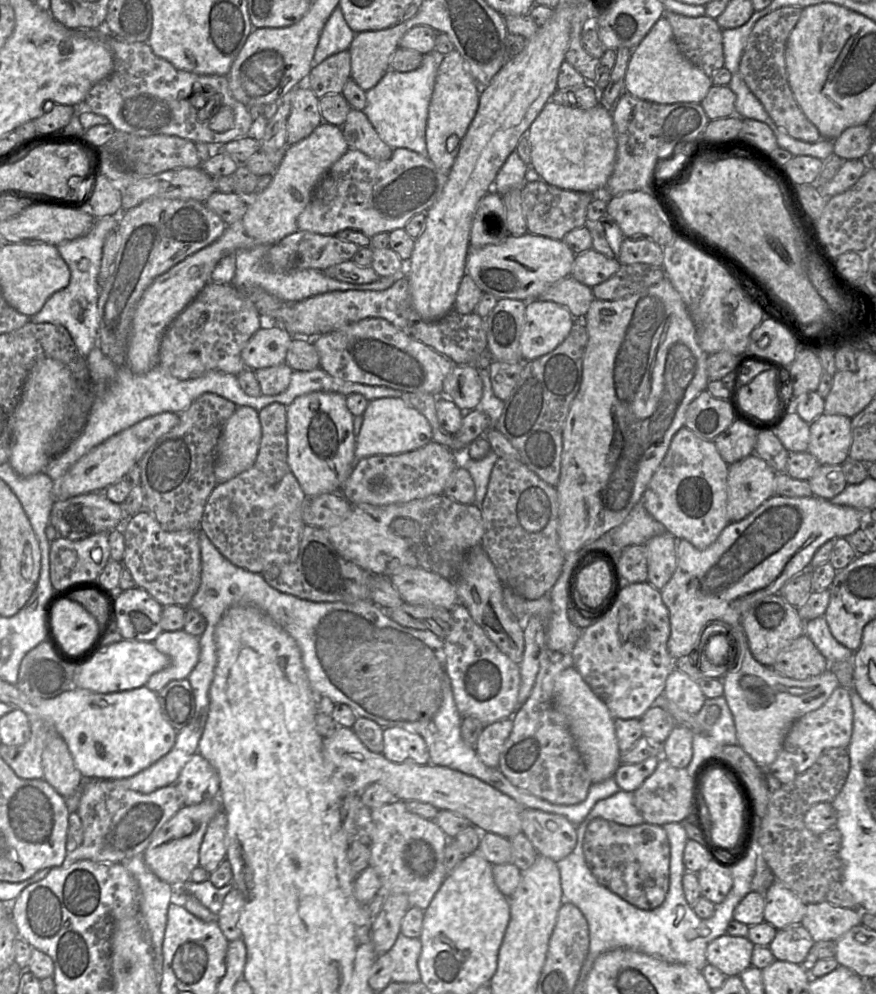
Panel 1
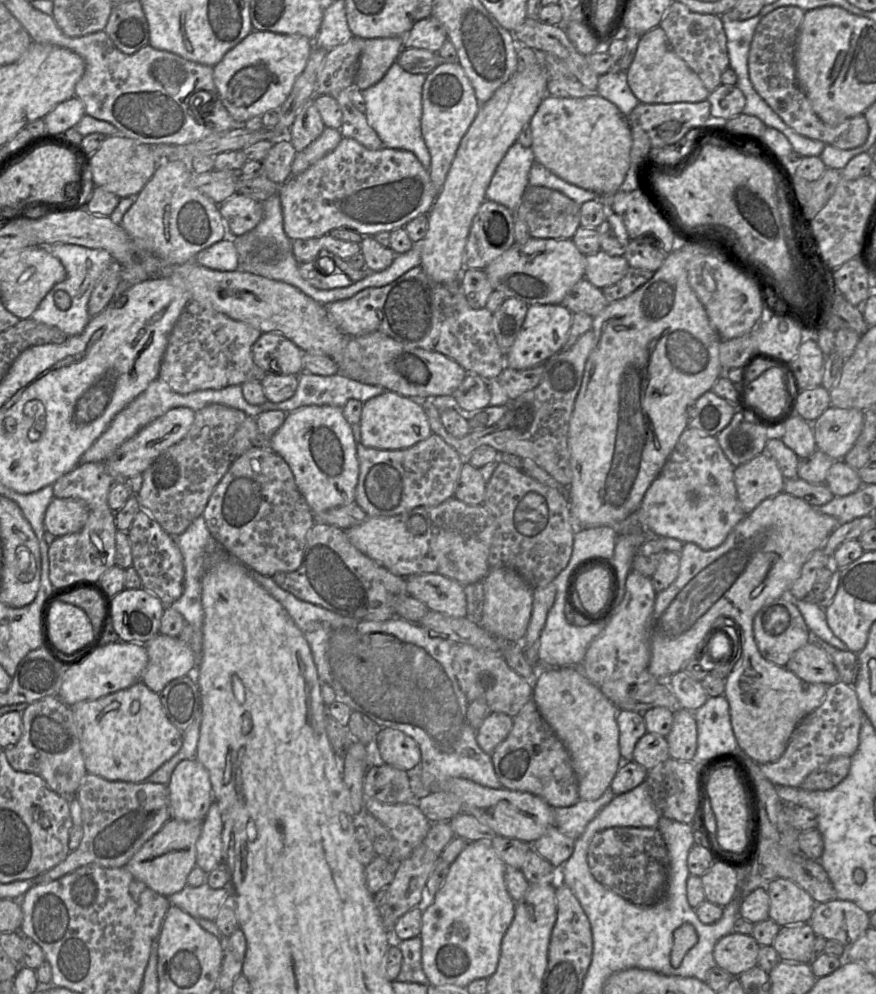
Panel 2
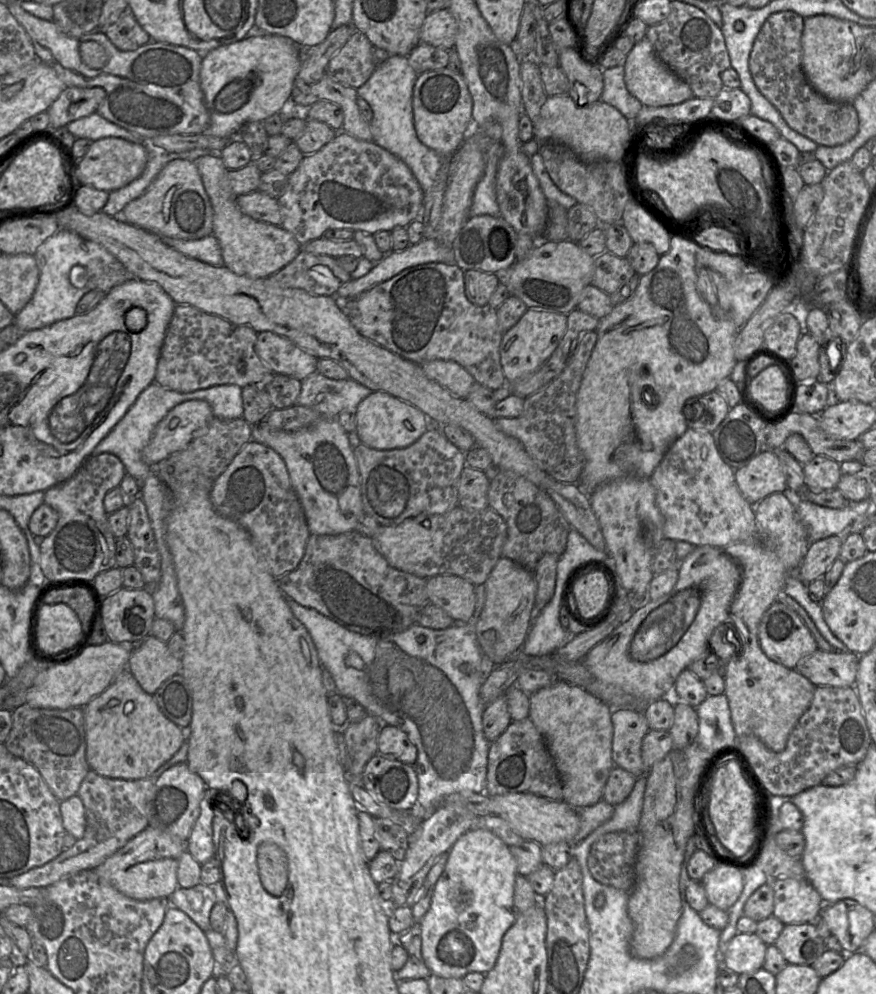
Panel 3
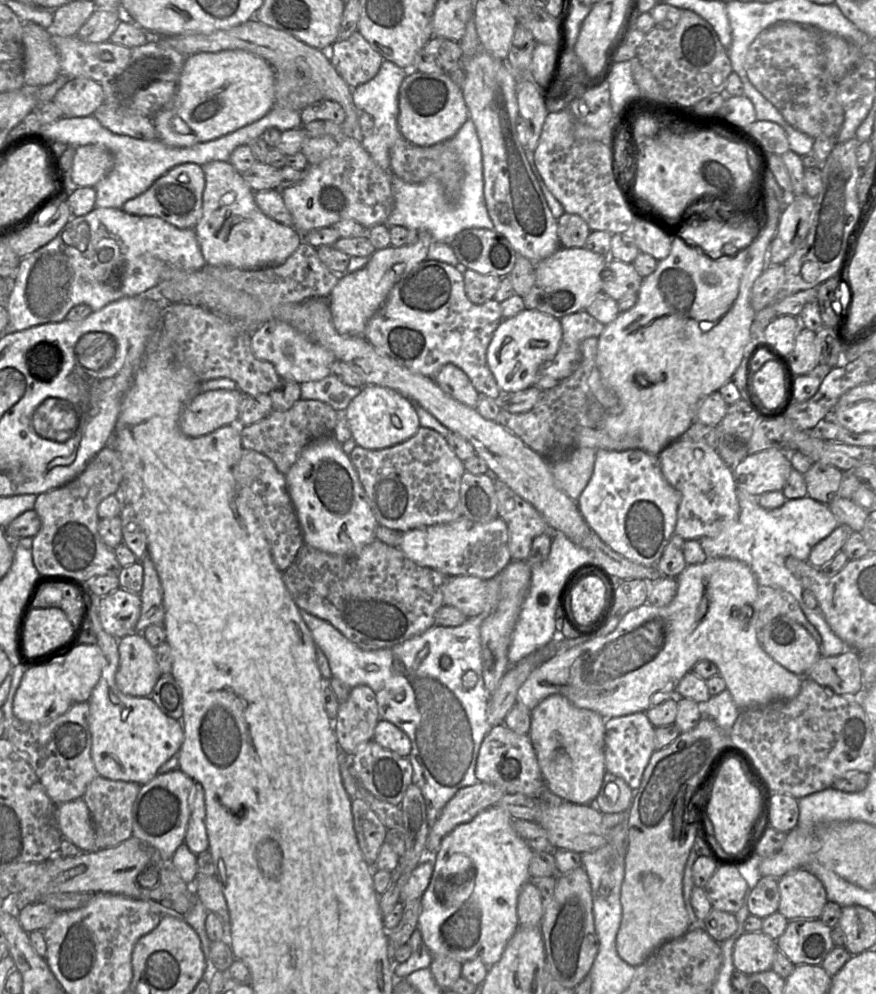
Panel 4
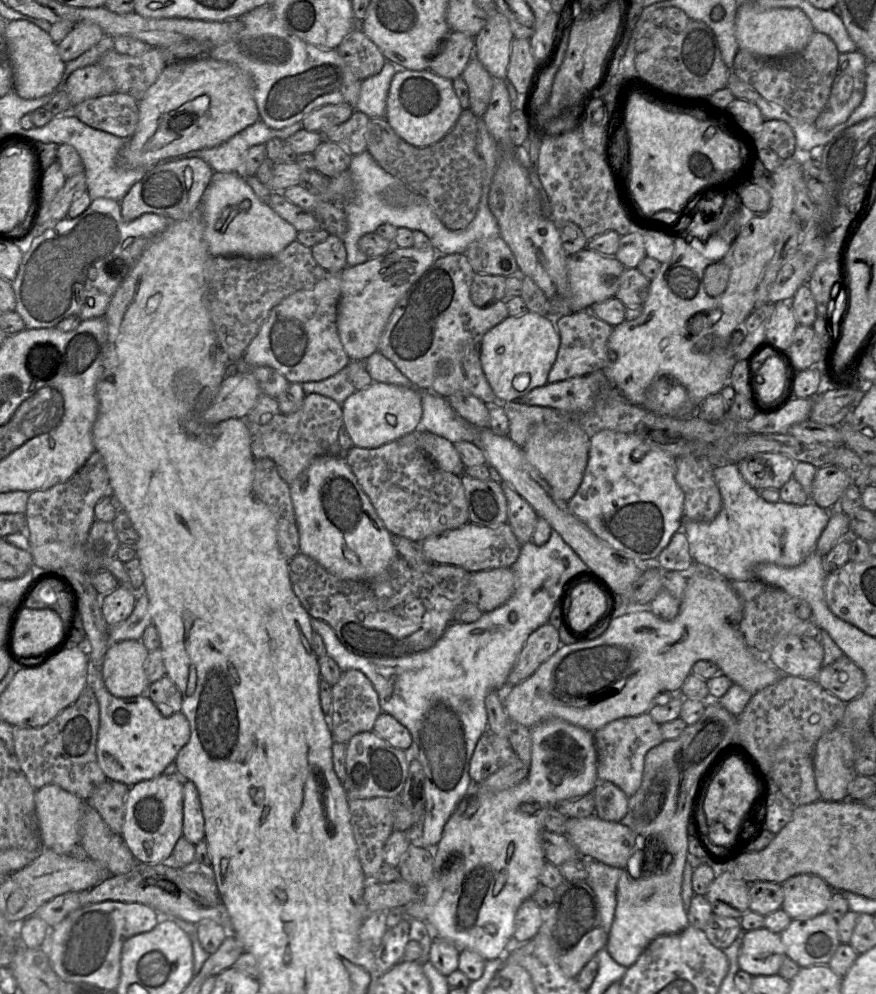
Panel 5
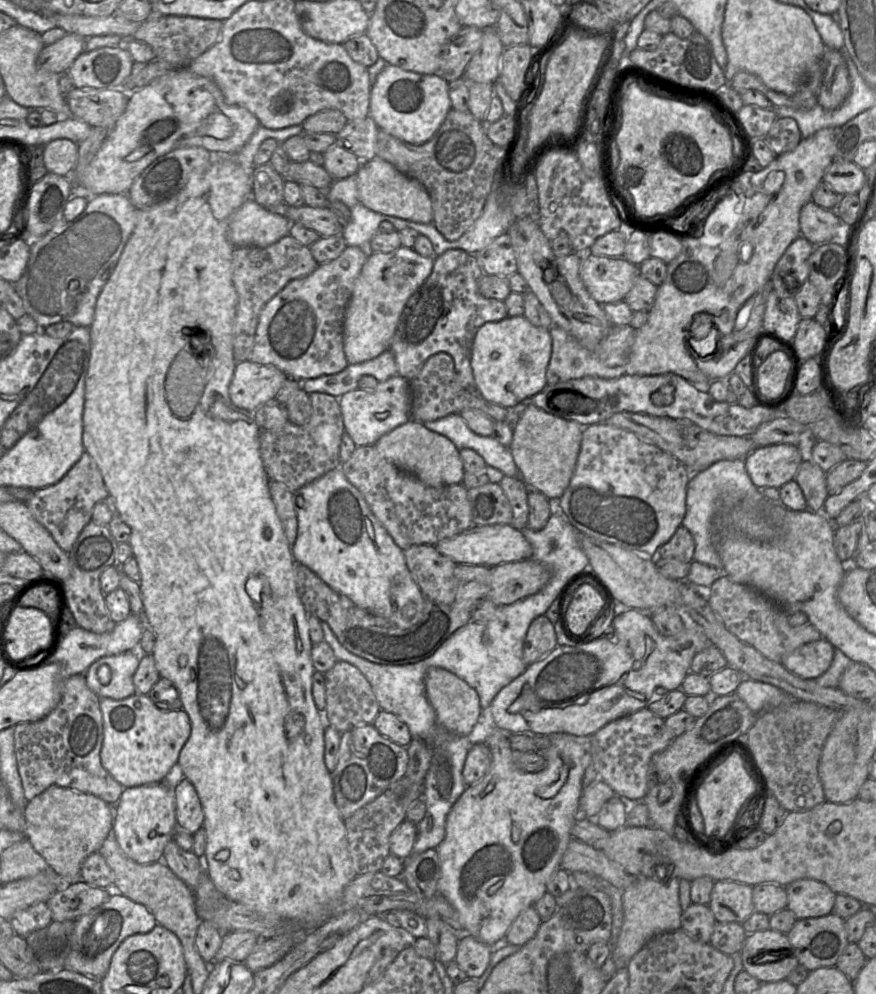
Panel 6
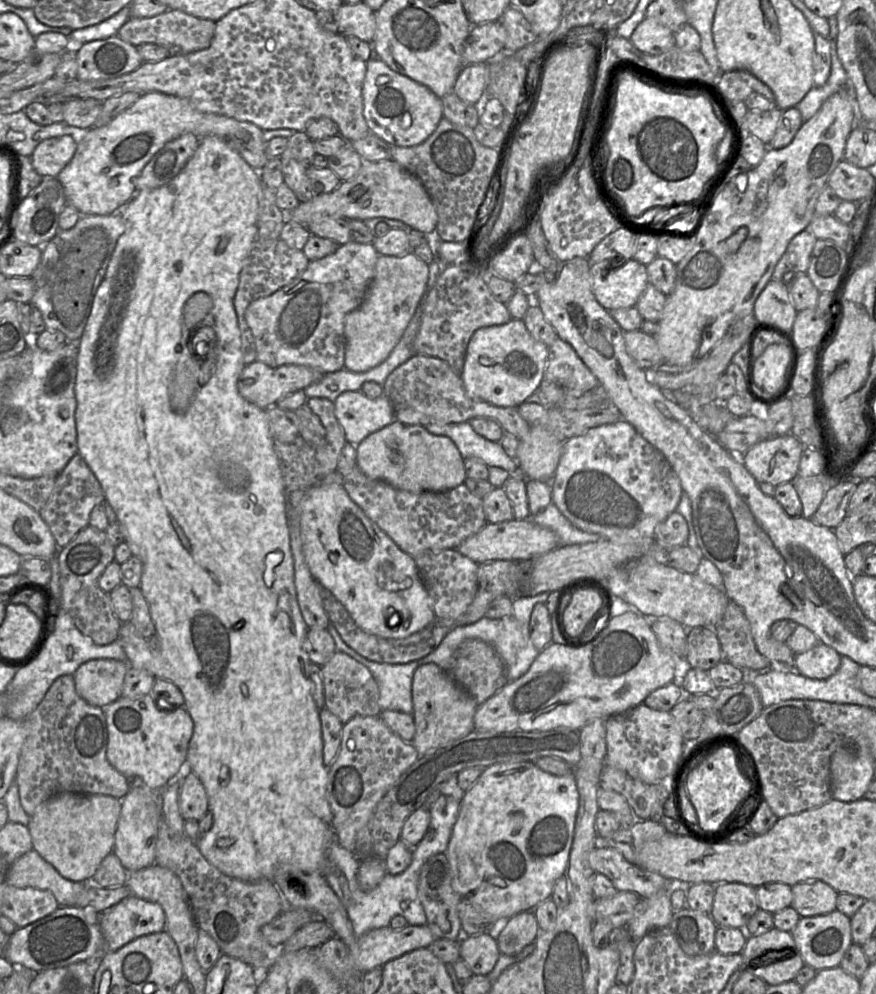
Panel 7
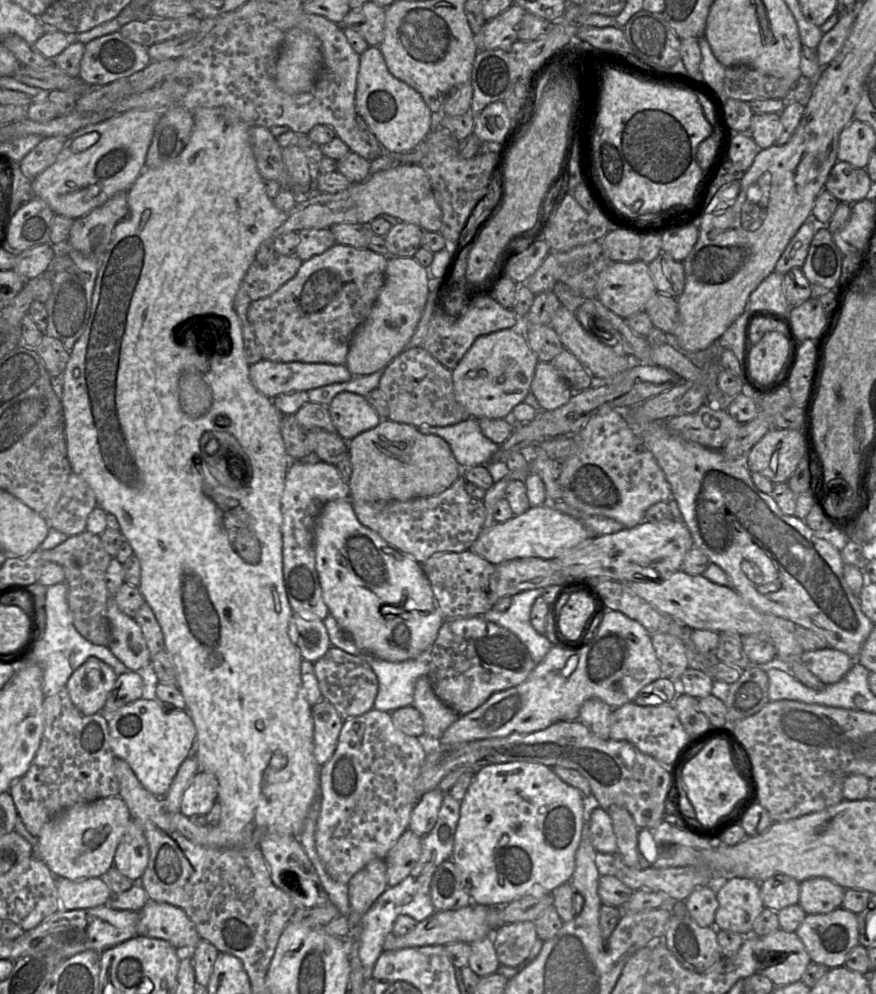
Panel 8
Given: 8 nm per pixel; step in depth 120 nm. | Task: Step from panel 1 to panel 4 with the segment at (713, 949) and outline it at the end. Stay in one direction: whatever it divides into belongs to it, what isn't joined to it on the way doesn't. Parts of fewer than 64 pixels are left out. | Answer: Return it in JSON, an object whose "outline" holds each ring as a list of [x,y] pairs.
{"outline":[[[762,931],[745,932],[734,944],[733,965],[747,976],[770,970],[777,950],[776,941]]]}

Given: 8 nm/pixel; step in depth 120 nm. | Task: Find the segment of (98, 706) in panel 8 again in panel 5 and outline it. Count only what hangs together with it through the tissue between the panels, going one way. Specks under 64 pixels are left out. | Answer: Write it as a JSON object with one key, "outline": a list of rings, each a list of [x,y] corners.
{"outline":[[[141,640],[110,644],[102,662],[105,687],[117,698],[142,696],[151,684],[145,673],[149,651]]]}

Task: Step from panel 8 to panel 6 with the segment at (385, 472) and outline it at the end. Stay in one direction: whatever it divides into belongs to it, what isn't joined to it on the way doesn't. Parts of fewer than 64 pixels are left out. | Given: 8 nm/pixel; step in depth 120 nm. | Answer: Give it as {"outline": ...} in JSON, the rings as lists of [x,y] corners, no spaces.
{"outline":[[[414,419],[383,435],[374,446],[395,467],[426,486],[440,488],[463,481],[465,470],[460,450],[447,437],[427,429],[423,423]]]}

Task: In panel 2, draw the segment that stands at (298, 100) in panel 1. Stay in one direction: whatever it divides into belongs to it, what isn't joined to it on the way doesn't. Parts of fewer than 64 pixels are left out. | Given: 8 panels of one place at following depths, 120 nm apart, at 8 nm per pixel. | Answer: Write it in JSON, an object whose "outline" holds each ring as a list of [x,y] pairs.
{"outline":[[[311,98],[295,117],[290,128],[290,142],[296,152],[300,152],[315,141],[325,128],[314,100]]]}

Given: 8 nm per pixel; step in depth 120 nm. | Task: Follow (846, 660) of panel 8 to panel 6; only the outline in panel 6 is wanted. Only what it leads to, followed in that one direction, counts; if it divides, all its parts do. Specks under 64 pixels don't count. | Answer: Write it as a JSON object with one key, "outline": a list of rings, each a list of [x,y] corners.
{"outline":[[[826,639],[809,642],[784,656],[781,664],[802,679],[815,679],[830,667],[835,647]]]}

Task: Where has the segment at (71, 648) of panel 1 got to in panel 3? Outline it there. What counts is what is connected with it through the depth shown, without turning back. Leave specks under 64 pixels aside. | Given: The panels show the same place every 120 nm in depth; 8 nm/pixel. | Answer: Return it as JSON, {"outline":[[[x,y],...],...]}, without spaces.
{"outline":[[[52,603],[41,608],[37,639],[43,650],[55,652],[75,646],[85,639],[86,632],[86,626],[68,605]]]}

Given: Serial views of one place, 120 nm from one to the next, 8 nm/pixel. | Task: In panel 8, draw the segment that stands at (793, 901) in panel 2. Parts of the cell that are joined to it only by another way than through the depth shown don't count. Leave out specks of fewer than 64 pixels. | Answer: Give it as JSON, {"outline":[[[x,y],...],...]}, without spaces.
{"outline":[[[812,877],[800,882],[798,904],[808,915],[829,913],[842,907],[845,890],[829,879]]]}

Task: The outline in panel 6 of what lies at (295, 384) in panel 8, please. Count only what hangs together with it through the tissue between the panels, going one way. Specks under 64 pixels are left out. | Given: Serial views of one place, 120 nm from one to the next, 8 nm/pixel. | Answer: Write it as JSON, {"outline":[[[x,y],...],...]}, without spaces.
{"outline":[[[251,361],[238,362],[229,386],[230,399],[236,407],[254,412],[264,403],[275,399],[288,378],[273,366]]]}

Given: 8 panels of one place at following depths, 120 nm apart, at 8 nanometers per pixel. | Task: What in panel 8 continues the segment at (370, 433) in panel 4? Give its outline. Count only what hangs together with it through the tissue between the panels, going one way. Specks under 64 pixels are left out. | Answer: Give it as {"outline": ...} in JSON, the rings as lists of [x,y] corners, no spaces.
{"outline":[[[351,392],[338,393],[328,405],[328,410],[336,433],[346,441],[382,421],[365,397]]]}

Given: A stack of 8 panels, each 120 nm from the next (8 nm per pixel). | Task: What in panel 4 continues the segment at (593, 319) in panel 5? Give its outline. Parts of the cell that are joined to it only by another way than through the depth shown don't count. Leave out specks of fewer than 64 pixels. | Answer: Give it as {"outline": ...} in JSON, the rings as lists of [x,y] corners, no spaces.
{"outline":[[[586,310],[560,318],[562,340],[554,359],[539,372],[534,386],[542,391],[549,390],[569,377],[582,359],[581,344],[589,337],[599,337],[605,325]]]}

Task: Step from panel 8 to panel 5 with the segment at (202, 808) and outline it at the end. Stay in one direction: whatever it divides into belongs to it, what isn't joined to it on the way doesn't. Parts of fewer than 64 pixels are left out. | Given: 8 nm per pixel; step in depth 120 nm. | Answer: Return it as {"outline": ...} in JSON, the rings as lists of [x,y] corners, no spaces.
{"outline":[[[186,781],[183,785],[183,836],[193,845],[205,840],[205,820],[199,792],[191,781]]]}

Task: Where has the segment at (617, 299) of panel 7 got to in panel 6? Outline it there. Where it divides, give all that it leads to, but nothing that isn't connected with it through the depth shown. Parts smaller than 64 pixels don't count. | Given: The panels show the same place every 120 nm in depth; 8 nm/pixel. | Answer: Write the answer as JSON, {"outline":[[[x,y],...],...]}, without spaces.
{"outline":[[[582,255],[580,275],[599,304],[623,301],[639,276],[639,267],[624,257]]]}

